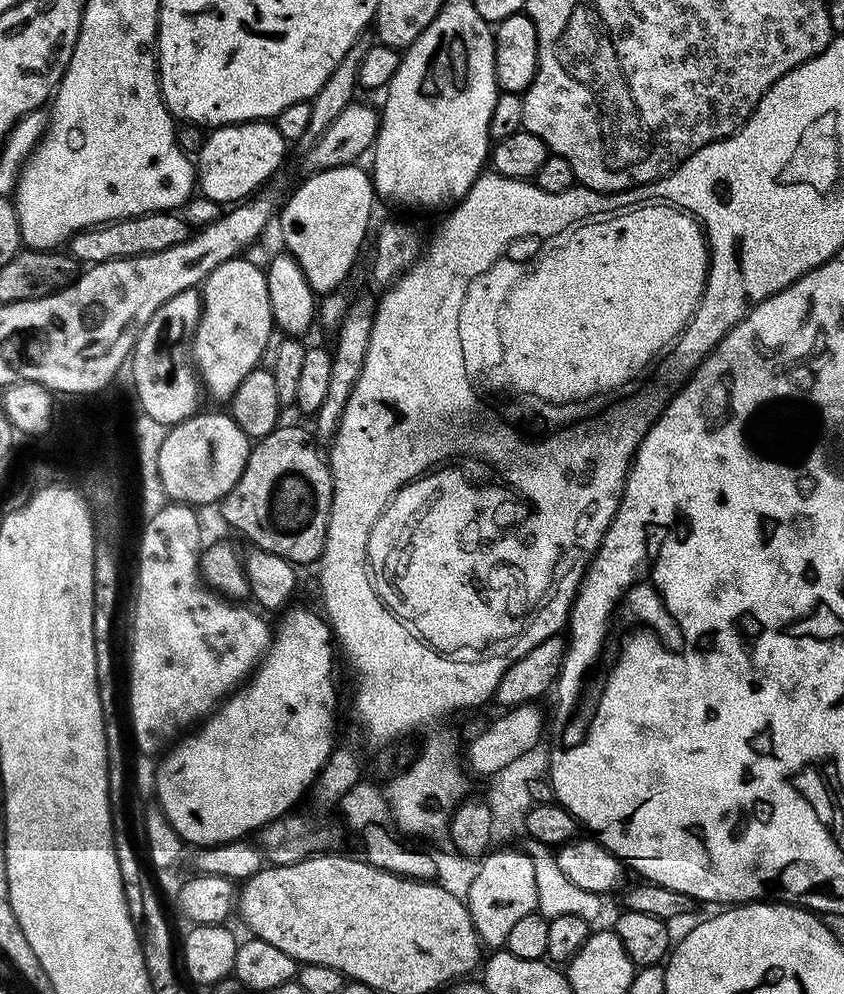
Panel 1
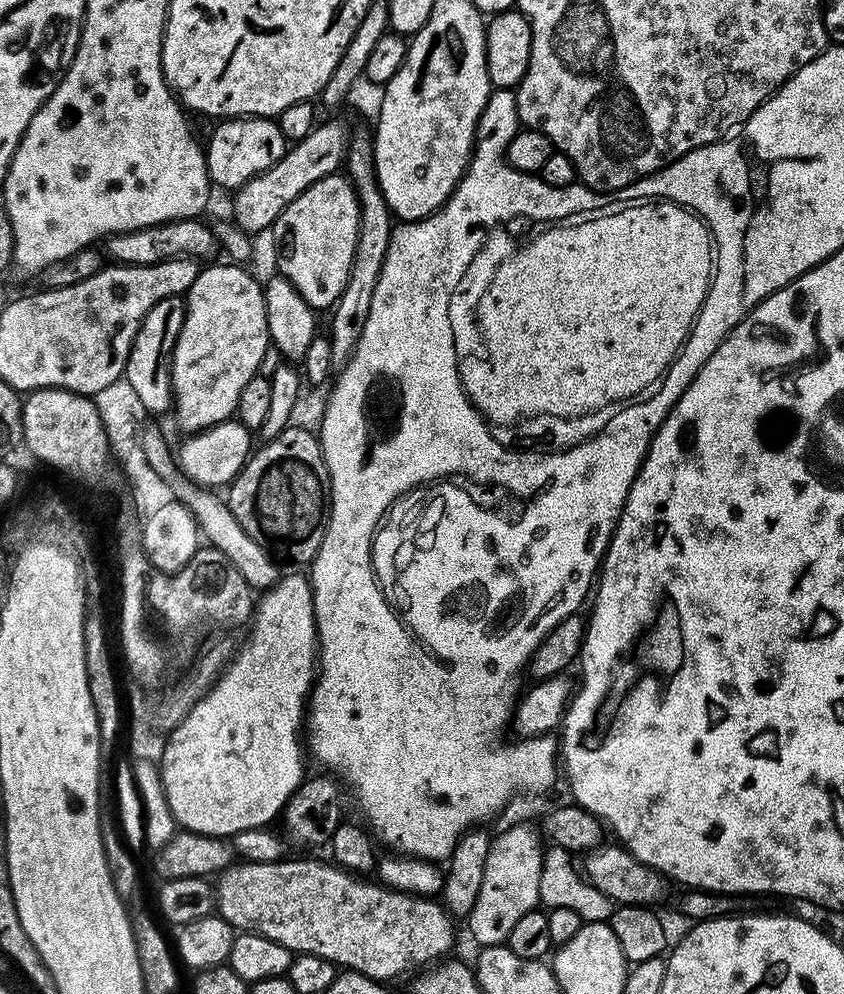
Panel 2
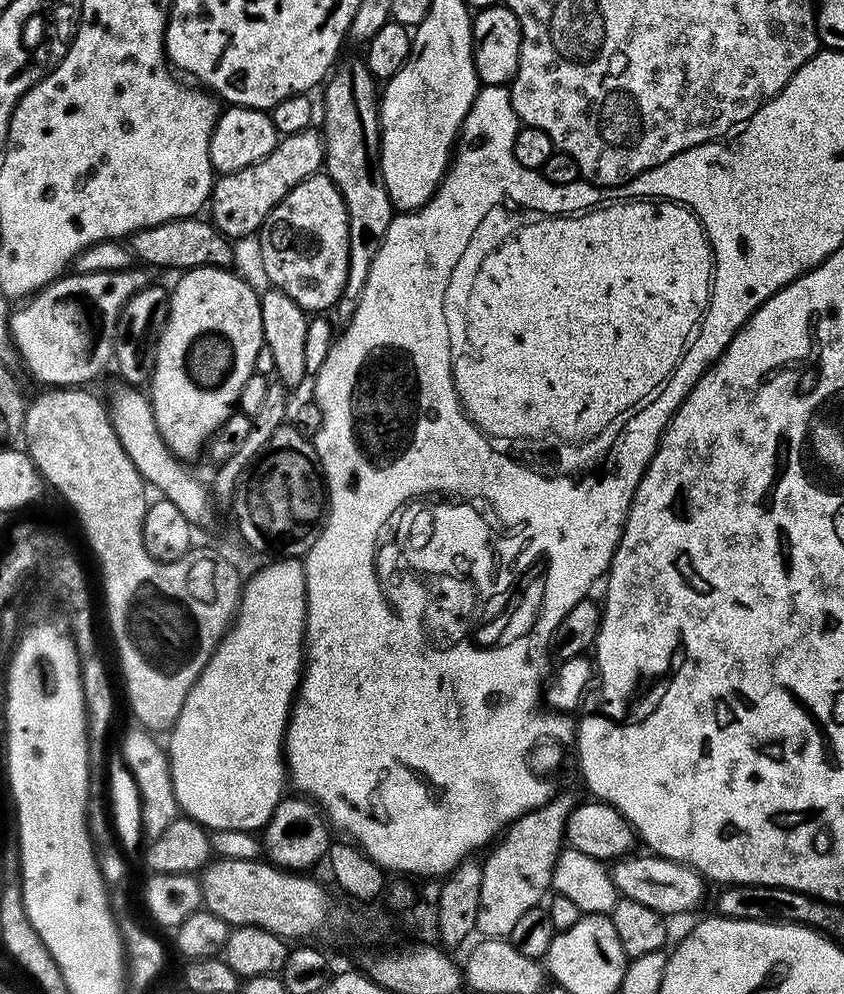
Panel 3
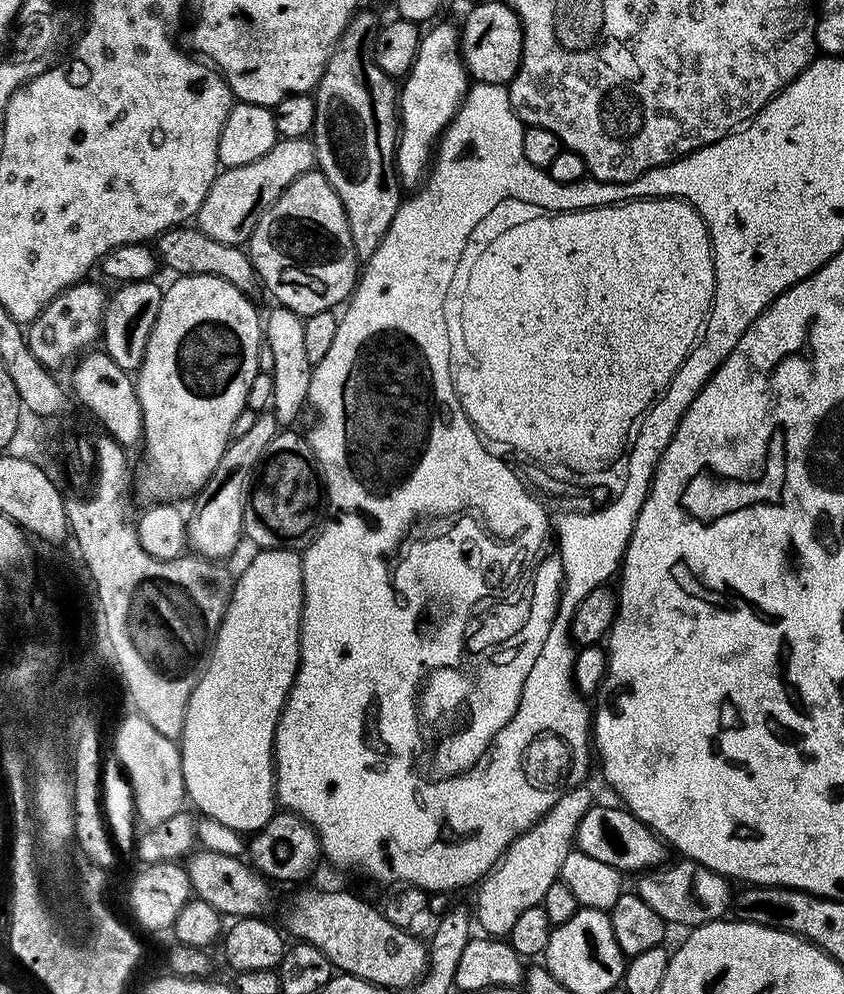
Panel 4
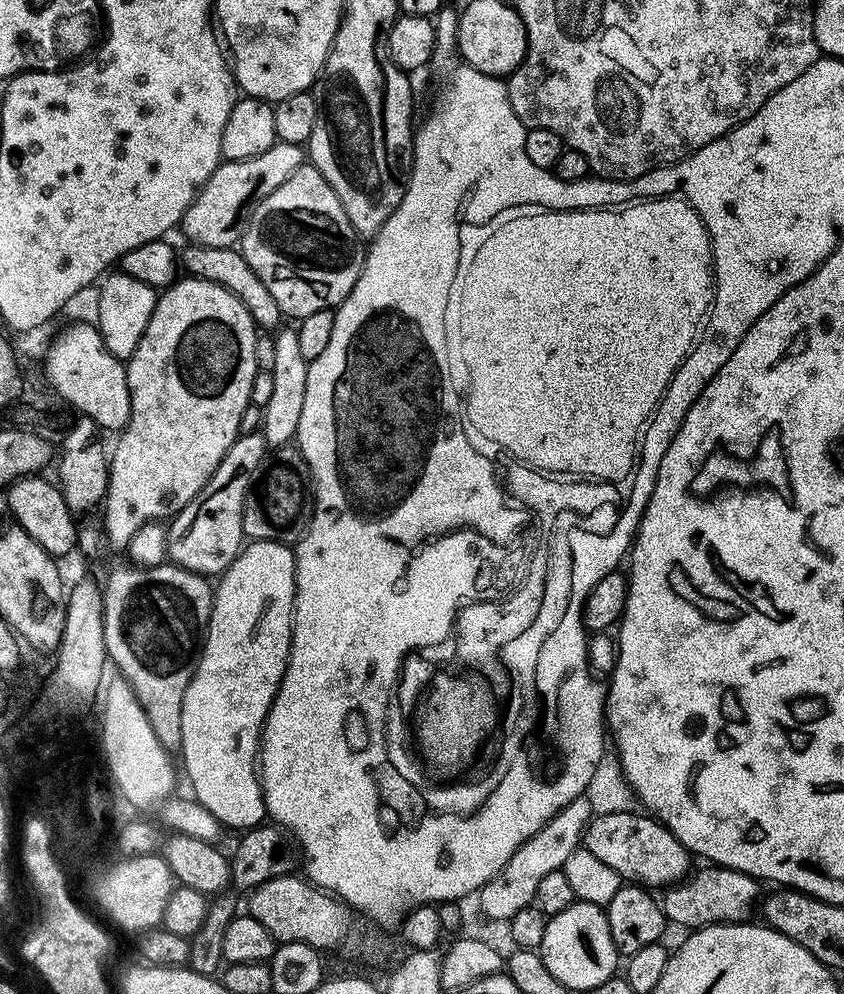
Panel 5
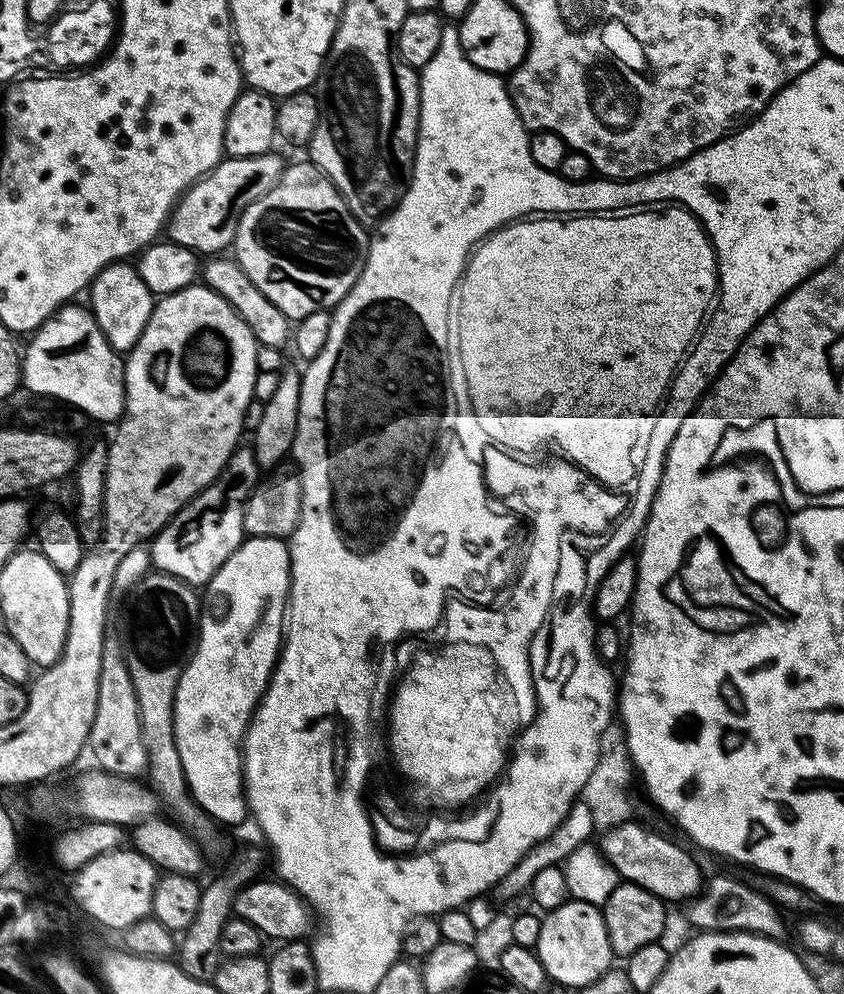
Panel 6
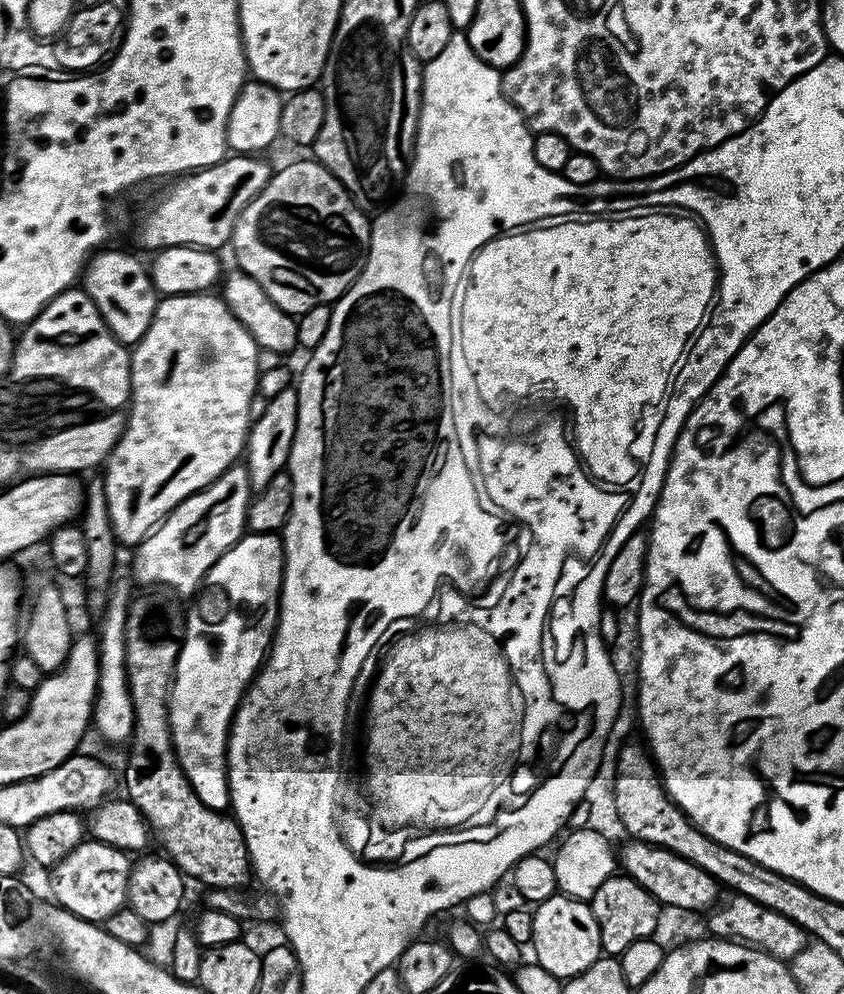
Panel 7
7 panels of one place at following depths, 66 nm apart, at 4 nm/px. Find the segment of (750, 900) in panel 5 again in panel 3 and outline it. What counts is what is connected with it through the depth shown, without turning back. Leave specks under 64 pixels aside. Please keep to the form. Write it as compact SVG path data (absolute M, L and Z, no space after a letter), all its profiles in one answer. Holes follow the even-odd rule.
M629 854L619 859L610 868L614 886L623 899L642 902L642 906L650 906L650 910L665 918L692 912L703 902L709 885L701 872L655 854L636 855Z

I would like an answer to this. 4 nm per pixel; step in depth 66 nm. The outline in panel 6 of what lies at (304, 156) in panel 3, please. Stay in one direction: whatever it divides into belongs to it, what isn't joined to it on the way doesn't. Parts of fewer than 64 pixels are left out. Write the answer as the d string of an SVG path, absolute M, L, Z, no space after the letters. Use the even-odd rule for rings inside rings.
M269 150L257 156L234 156L221 159L212 171L200 177L187 192L181 195L172 209L166 225L166 236L171 243L181 244L183 248L197 254L220 254L224 247L236 239L238 222L246 210L262 194L266 194L280 181L284 173L286 160Z

